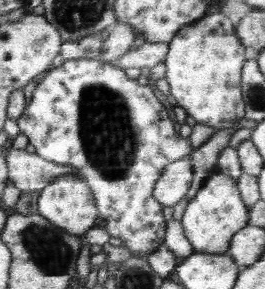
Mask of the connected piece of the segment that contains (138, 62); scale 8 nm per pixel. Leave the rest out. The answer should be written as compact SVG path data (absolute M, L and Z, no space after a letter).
M144 42L141 46L128 50L117 61L119 68L126 70L128 68L151 70L159 63L166 61L169 43L147 43Z

